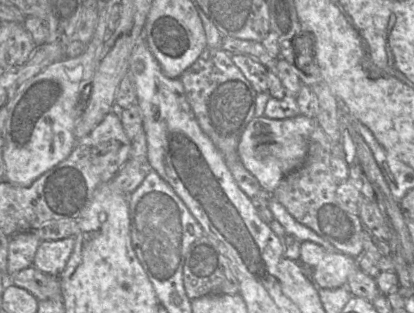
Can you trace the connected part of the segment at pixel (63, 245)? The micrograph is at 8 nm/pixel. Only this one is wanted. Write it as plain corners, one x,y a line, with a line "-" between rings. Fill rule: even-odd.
74,236
55,241
42,241
37,248
32,265
45,274
58,277
65,269
74,244

